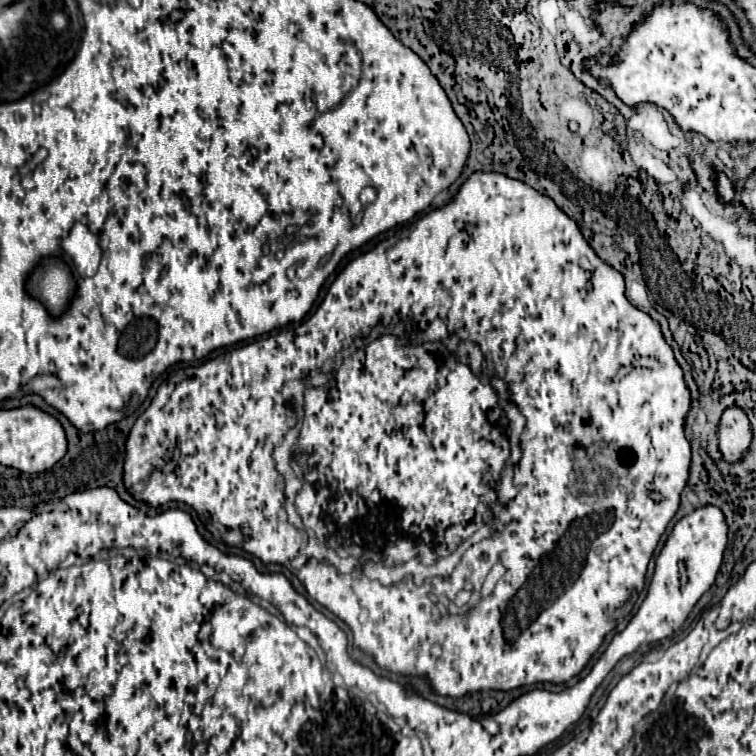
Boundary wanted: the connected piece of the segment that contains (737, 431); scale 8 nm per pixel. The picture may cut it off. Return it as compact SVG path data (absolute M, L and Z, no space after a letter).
M732 407L724 412L718 428L718 440L720 452L728 462L736 462L747 453L752 440L752 430L742 409Z

